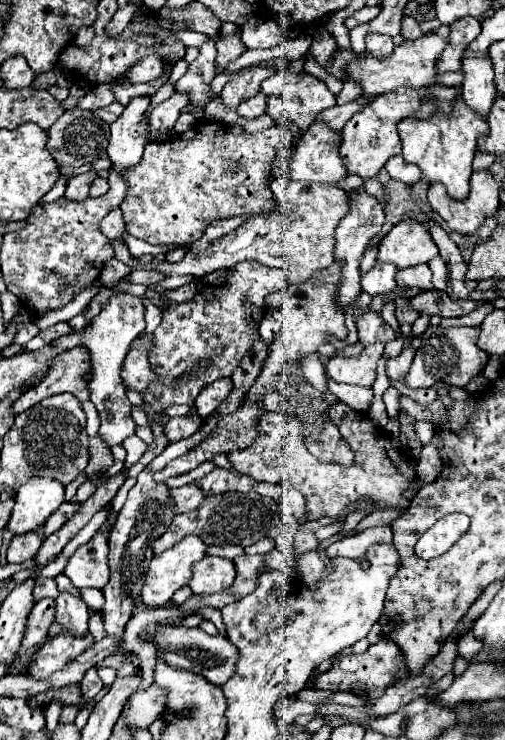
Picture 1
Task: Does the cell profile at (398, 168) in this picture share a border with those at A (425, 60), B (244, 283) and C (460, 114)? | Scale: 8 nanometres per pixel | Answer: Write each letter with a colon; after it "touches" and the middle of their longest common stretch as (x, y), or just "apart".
A: apart
B: apart
C: touches (412, 163)

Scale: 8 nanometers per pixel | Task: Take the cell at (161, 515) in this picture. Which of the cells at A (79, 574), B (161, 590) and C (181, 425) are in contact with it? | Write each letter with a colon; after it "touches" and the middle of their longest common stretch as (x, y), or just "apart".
A: touches (107, 561)
B: touches (145, 578)
C: touches (187, 437)

